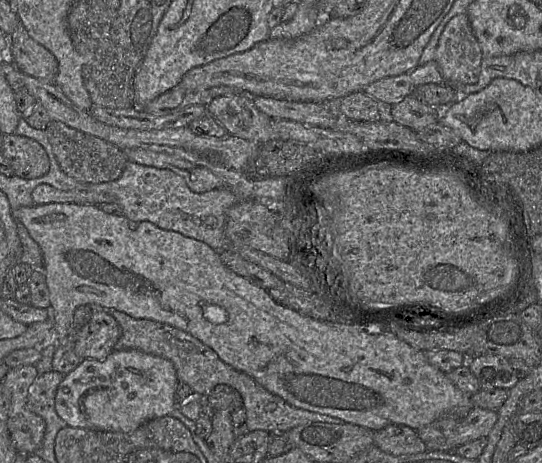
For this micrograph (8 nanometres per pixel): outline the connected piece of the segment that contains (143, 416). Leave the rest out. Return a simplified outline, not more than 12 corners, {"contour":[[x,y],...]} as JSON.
{"contour":[[84,359],[59,384],[70,427],[129,433],[177,408],[171,361]]}

